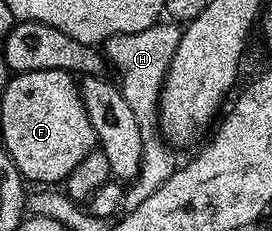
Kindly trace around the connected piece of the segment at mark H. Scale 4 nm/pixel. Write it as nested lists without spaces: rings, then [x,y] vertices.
[[[161,21],[150,29],[142,29],[138,33],[126,33],[110,37],[103,44],[102,51],[107,62],[116,70],[115,78],[122,97],[130,105],[138,128],[141,130],[142,164],[132,184],[125,190],[119,212],[128,214],[138,209],[144,201],[156,193],[173,176],[178,166],[175,150],[160,134],[160,90],[164,84],[166,73],[170,69],[170,61],[174,61],[174,51],[178,49],[181,28],[171,21]]]

